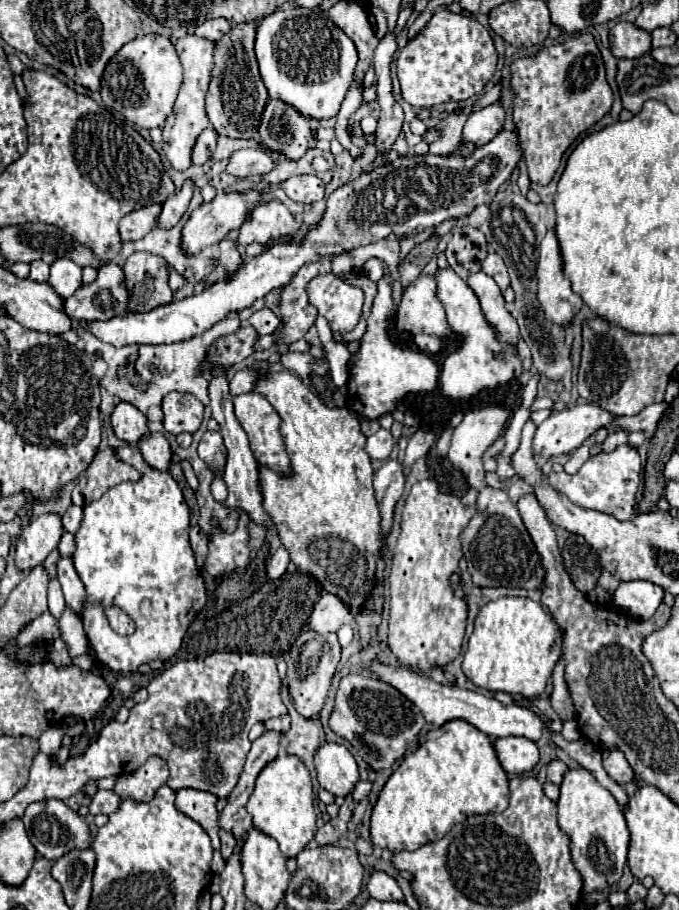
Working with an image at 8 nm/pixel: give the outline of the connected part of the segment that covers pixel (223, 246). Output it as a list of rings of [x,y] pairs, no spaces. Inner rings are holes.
[[[230,239],[220,241],[220,263],[226,269],[226,275],[234,273],[234,269],[238,269],[238,265],[242,263],[242,257],[240,257],[234,241],[230,241]]]

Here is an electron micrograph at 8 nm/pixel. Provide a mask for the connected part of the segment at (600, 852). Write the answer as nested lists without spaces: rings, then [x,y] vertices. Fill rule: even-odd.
[[[580,767],[568,769],[564,773],[558,799],[558,823],[562,831],[570,835],[572,861],[582,873],[584,891],[604,891],[616,885],[626,865],[630,835],[622,807],[614,799],[614,795],[596,781],[592,771]]]

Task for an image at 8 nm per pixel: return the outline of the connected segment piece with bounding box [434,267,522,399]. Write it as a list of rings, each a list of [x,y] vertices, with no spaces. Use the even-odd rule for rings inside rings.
[[[450,267],[436,271],[438,299],[442,301],[448,317],[448,327],[460,337],[460,345],[450,353],[442,365],[440,389],[450,399],[470,399],[482,389],[494,389],[518,379],[522,373],[522,359],[512,343],[500,343],[496,329],[486,321],[480,301],[464,279],[460,279]]]

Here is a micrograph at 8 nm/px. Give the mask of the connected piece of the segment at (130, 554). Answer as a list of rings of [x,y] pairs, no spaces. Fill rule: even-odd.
[[[132,445],[120,447],[118,457],[134,465],[134,469],[142,473],[142,477],[134,483],[124,481],[120,485],[110,487],[98,501],[92,501],[84,507],[80,529],[74,535],[76,549],[72,561],[80,581],[86,587],[86,603],[84,611],[80,613],[80,619],[84,623],[90,649],[104,667],[108,667],[114,673],[128,675],[136,673],[142,663],[150,663],[154,659],[168,661],[180,649],[190,623],[194,621],[196,613],[206,605],[206,589],[204,579],[194,563],[194,551],[188,541],[190,511],[178,483],[172,479],[168,471],[162,473],[146,465],[140,451]],[[104,605],[116,605],[124,613],[128,613],[136,623],[136,631],[128,637],[122,637],[116,631],[112,631],[104,615]]]

